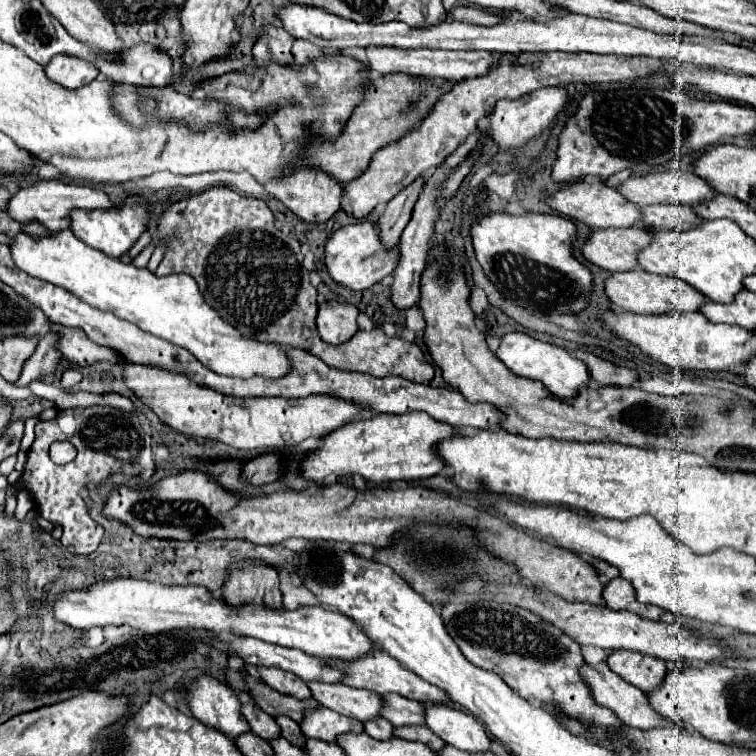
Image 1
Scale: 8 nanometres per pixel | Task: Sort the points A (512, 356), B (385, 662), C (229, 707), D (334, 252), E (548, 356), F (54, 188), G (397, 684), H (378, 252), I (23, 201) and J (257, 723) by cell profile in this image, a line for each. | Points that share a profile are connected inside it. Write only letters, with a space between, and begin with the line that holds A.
A E
B G
C
D H
F I
J

